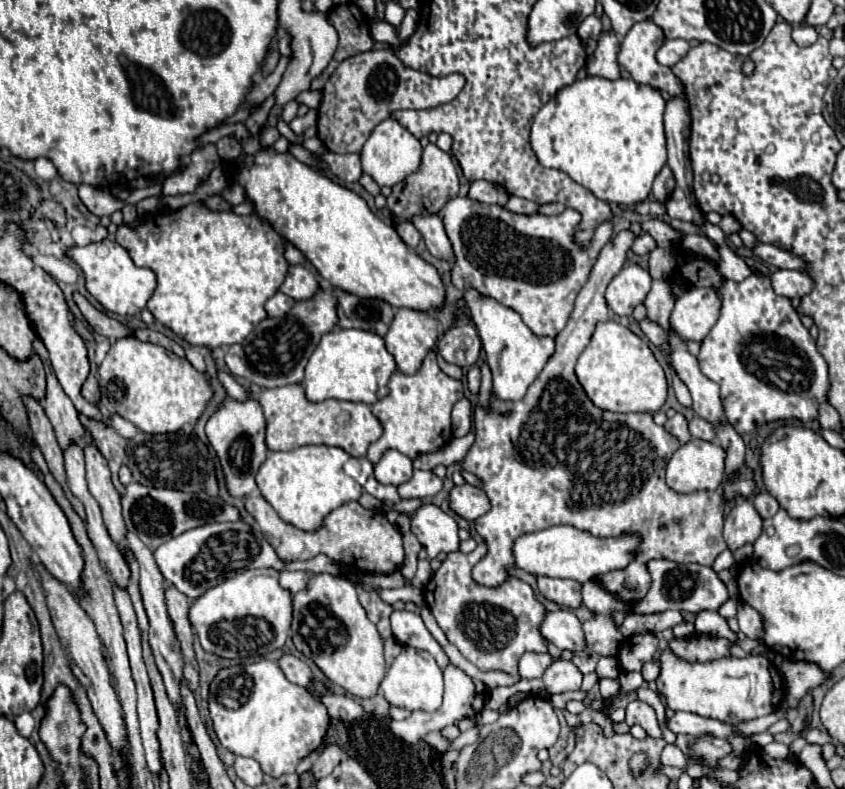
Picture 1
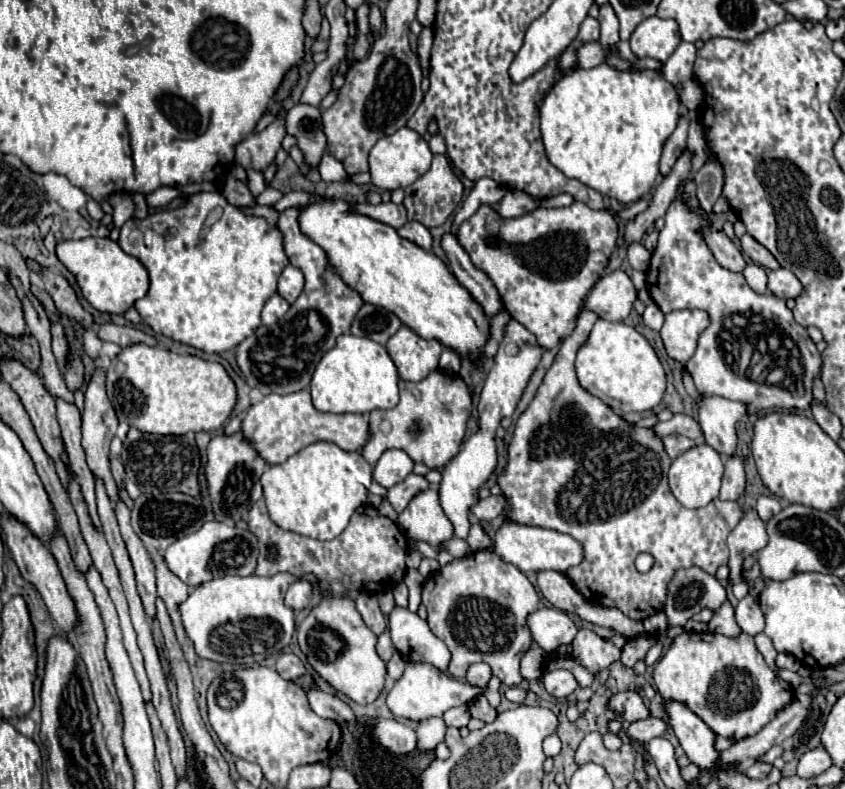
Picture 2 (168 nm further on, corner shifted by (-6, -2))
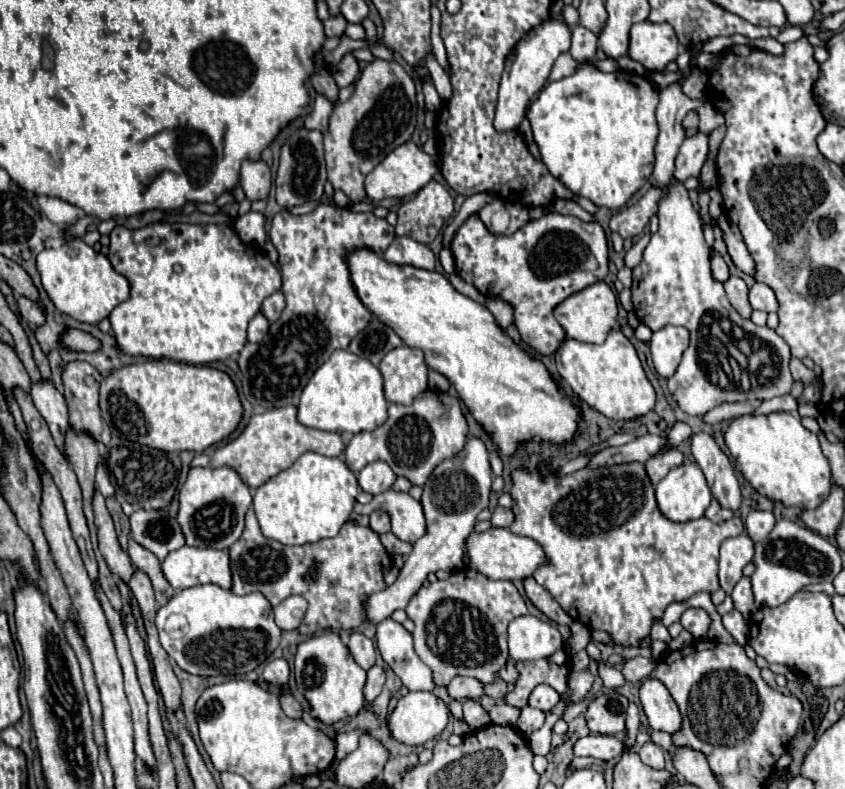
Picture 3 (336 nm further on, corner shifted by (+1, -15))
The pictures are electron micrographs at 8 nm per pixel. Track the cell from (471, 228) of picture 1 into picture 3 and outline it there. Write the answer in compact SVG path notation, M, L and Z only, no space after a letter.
M547 212L539 220L531 220L513 236L491 234L481 222L481 218L477 214L471 214L463 222L463 226L455 232L451 240L451 252L455 258L455 270L465 282L473 284L485 296L501 298L513 306L513 314L515 314L513 324L517 326L521 340L541 356L551 356L565 340L565 330L561 328L561 324L553 314L555 308L571 294L595 282L601 282L607 276L607 262L609 262L607 236L601 224L597 222L587 224L575 216L563 216L559 212Z

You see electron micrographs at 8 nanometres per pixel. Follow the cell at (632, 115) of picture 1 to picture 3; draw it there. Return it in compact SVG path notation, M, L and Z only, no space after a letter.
M583 64L575 74L547 84L527 118L549 172L577 196L615 212L645 186L653 172L657 104L659 92L649 78L625 70L605 74Z

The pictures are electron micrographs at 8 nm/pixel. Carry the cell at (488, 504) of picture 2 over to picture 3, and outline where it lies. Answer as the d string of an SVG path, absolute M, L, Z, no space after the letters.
M497 506L493 516L491 516L491 526L501 526L501 528L509 528L513 522L513 512L509 508L501 508Z

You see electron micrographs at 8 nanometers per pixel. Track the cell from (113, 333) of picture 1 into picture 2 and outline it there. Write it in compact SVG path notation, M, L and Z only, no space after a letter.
M26 259L26 263L28 263L28 269L40 277L40 281L44 283L44 289L50 293L56 309L62 315L66 315L70 321L76 321L76 323L80 323L84 327L92 325L92 315L82 309L80 301L76 299L74 289L68 285L68 281L62 275L54 275L50 269L40 267L32 259Z

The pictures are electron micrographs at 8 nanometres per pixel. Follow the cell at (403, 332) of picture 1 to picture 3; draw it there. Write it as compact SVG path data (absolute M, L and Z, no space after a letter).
M399 346L379 364L385 380L385 398L397 404L411 404L427 388L427 362L421 350Z

